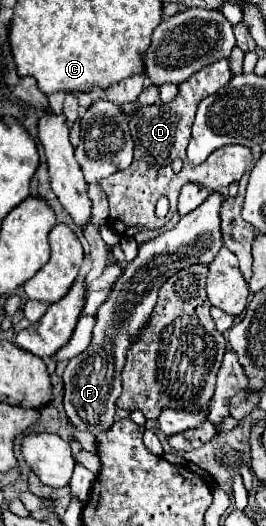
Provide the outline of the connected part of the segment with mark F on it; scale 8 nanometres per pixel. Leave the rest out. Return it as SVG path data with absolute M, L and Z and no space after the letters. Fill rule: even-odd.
M211 192L207 200L199 208L183 216L173 230L139 246L137 258L125 266L121 278L115 282L109 294L109 300L97 312L97 324L93 328L91 344L85 348L83 354L69 360L63 374L63 404L69 422L77 430L87 430L97 436L113 426L115 400L121 394L121 370L125 364L125 354L131 348L129 336L133 336L133 330L139 330L143 322L151 316L157 302L157 292L169 276L177 274L177 270L183 270L185 266L209 264L215 258L219 248L223 246L219 230L221 202L223 194Z

